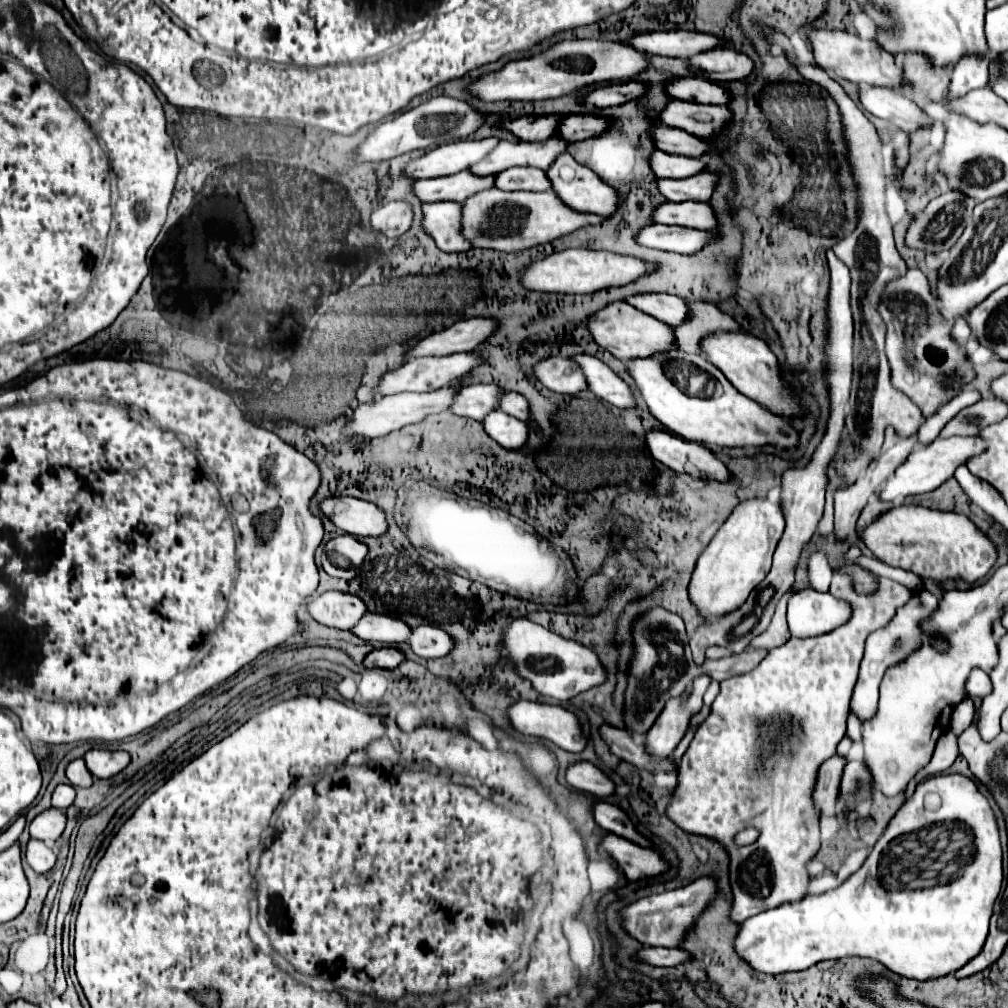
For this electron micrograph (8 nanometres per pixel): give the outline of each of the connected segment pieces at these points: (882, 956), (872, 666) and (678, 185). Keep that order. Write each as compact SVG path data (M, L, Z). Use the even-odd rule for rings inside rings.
M960 774L932 776L920 782L914 794L892 816L884 834L880 836L880 840L876 842L868 858L862 862L862 866L854 874L850 874L834 890L828 890L824 894L810 894L798 902L786 902L784 906L778 906L774 910L766 910L754 918L748 918L736 936L736 952L754 970L764 972L764 974L806 970L812 964L822 962L822 960L862 956L862 958L872 958L872 960L882 962L890 972L898 976L906 976L914 980L940 978L940 976L946 976L962 968L982 950L984 940L988 936L988 922L990 922L992 906L998 898L1000 886L1002 886L1002 846L1000 846L996 818L994 818L994 812L988 800L978 792L976 784L966 776L960 776ZM954 820L964 822L970 830L974 830L974 838L978 840L978 848L974 848L970 862L962 866L962 874L954 882L948 882L946 886L926 888L926 890L886 890L886 886L882 886L882 880L878 878L878 858L882 858L882 850L886 850L886 846L894 838L902 834L910 834L914 830L922 830L918 826L926 828L936 822L948 824Z
M918 590L918 592L914 592L914 598L910 598L910 602L906 602L906 606L900 606L896 610L892 622L888 622L884 628L876 630L868 636L864 660L860 664L860 676L858 676L854 696L852 696L852 704L850 704L850 708L856 712L856 716L860 720L868 720L870 716L874 716L876 706L878 706L878 684L880 684L886 668L894 666L896 662L906 658L910 652L918 650L920 646L926 644L924 636L918 630L918 622L928 618L936 610L936 606L938 606L938 598L932 592Z
M702 172L684 180L660 180L658 188L670 202L684 202L684 200L708 202L714 194L718 180L720 180L720 174Z

